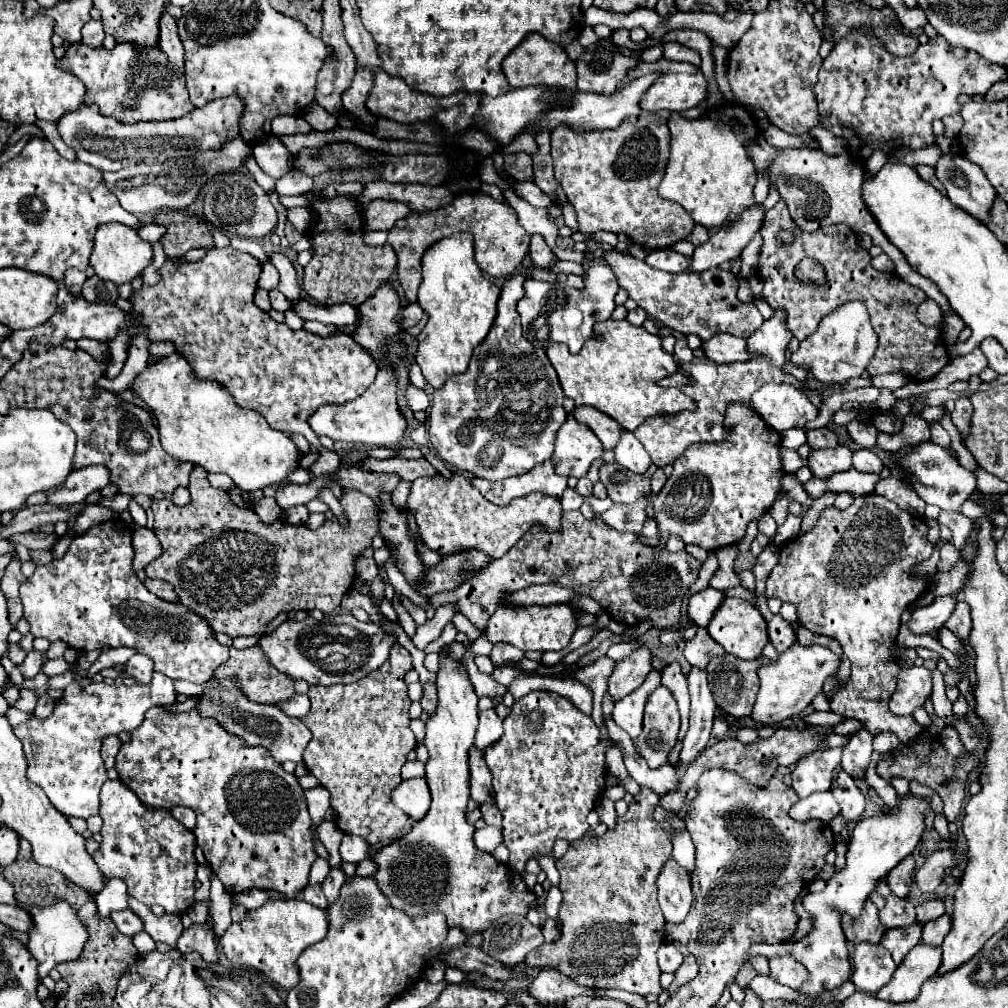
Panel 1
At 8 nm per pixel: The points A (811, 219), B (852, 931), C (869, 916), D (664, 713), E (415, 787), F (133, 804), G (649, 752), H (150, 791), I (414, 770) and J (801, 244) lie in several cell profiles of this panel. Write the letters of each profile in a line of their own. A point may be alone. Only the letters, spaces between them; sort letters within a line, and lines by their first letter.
A
B C
D G
E
F
H
I
J

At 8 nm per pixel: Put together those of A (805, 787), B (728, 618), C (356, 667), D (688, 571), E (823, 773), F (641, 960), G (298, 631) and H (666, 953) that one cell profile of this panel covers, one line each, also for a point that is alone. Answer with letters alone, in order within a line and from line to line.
A E
B
C G
D
F
H

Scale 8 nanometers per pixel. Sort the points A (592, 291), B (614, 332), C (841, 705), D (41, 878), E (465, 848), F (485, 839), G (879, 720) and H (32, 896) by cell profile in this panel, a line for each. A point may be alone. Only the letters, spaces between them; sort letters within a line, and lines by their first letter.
A
B
C G
D H
E
F

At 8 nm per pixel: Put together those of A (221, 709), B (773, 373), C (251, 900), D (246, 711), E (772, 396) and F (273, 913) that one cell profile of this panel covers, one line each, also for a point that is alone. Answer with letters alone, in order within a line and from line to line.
A D
B
C
E
F

